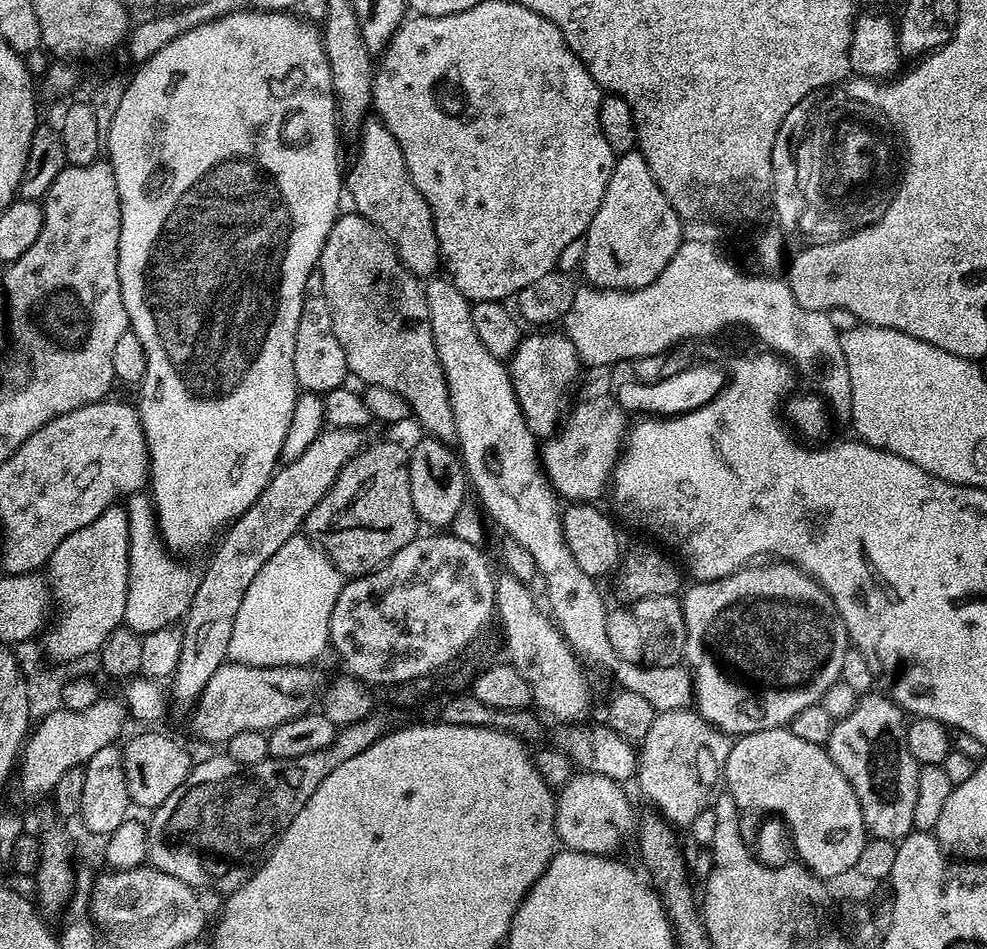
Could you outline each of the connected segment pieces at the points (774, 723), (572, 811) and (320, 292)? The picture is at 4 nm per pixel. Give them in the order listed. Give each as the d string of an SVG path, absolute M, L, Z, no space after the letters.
M756 562L747 568L739 568L729 576L720 580L706 580L692 582L683 589L682 603L684 606L684 656L686 667L692 673L694 685L694 708L700 713L706 722L710 722L715 728L727 732L733 738L739 738L746 734L754 734L758 730L770 730L771 728L783 728L791 725L794 714L806 710L806 706L814 706L821 703L836 681L840 679L842 670L842 658L850 646L848 631L844 625L844 619L839 610L834 606L830 594L819 584L813 576L809 576L803 568L792 562Z
M577 771L560 787L556 798L556 838L565 849L574 852L585 852L595 856L612 856L624 844L628 835L638 828L638 812L632 809L628 796L617 781L606 778L597 772Z
M317 270L310 274L310 278L306 282L302 314L298 318L298 334L294 334L294 376L296 383L305 393L323 394L341 387L349 375L346 354L342 354L342 345L334 334L334 322L330 318L330 302L326 302L326 294L322 286L322 274Z

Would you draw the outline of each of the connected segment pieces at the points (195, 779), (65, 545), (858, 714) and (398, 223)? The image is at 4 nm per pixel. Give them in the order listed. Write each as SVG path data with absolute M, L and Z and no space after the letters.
M379 714L367 716L362 722L354 722L353 724L345 724L336 733L336 741L330 748L326 750L314 750L314 754L304 754L302 758L290 758L289 760L273 760L271 758L258 762L257 764L239 764L234 762L234 758L230 758L227 754L220 756L212 756L209 760L204 760L195 765L192 771L188 773L186 782L174 794L170 794L170 798L166 798L166 802L162 802L162 806L158 806L151 813L152 824L147 825L147 859L150 861L151 867L162 870L166 874L174 874L174 878L178 878L182 882L186 882L192 888L203 890L209 888L212 892L221 892L227 894L235 892L240 885L245 884L252 876L252 873L260 867L265 859L266 853L280 839L280 835L288 829L290 822L294 822L294 818L298 814L298 810L302 810L302 806L306 806L306 798L310 798L310 794L314 794L314 790L318 790L318 786L322 786L322 781L330 775L334 770L338 770L338 766L342 766L342 762L354 758L358 754L362 754L362 750L366 750L366 746L370 746L373 742L380 739L386 731L384 720Z
M113 506L105 510L90 526L74 530L54 550L46 565L46 579L54 593L55 603L60 604L61 616L56 625L43 633L44 652L52 660L80 660L83 656L99 653L106 638L114 629L124 624L126 598L128 597L128 571L130 570L130 526L123 507Z
M869 690L857 699L848 716L833 723L826 745L828 757L842 770L862 806L869 837L878 840L899 842L913 831L920 765L906 746L907 729L904 709L883 691Z
M369 118L358 129L360 145L352 160L352 169L346 172L346 192L352 195L351 207L366 217L398 254L401 264L417 278L432 278L441 267L438 234L426 198L414 186L408 173L402 146L378 118Z

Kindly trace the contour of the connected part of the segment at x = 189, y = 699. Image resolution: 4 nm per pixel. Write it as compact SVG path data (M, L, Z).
M328 428L321 431L320 436L314 438L314 442L310 442L310 446L306 446L306 450L302 450L300 456L291 457L287 461L288 465L285 463L277 467L266 490L258 494L254 506L250 506L246 514L242 514L233 524L229 524L223 535L219 537L215 545L216 553L213 554L208 569L199 573L198 590L190 602L187 616L182 621L181 654L177 668L170 677L170 696L175 703L177 700L180 704L188 704L187 706L195 705L202 690L206 690L206 682L214 678L214 670L218 670L218 666L222 666L228 660L234 618L238 618L238 606L242 606L242 598L246 598L246 590L250 590L250 582L254 582L258 570L262 570L262 566L270 562L271 556L303 529L304 520L310 514L310 510L314 510L314 506L318 506L318 502L328 493L330 486L334 486L346 462L353 460L362 449L368 447L370 443L368 434L362 428Z

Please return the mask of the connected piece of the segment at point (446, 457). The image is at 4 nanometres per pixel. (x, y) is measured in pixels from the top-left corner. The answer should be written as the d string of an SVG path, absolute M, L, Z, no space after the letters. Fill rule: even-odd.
M423 438L411 445L408 454L410 470L410 498L414 502L416 519L421 525L429 524L429 529L444 530L452 525L456 515L466 506L464 495L469 495L470 483L457 449L440 440Z

